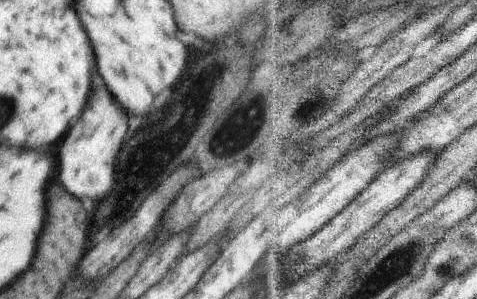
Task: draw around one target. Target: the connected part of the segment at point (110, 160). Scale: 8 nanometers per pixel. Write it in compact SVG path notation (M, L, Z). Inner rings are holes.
M92 88L90 92L90 106L82 112L80 120L74 124L74 128L68 132L58 156L60 156L60 182L64 188L78 196L88 198L94 202L102 202L110 196L114 180L112 180L112 164L116 164L116 156L124 144L128 118L118 108L118 104L112 100L106 88Z

